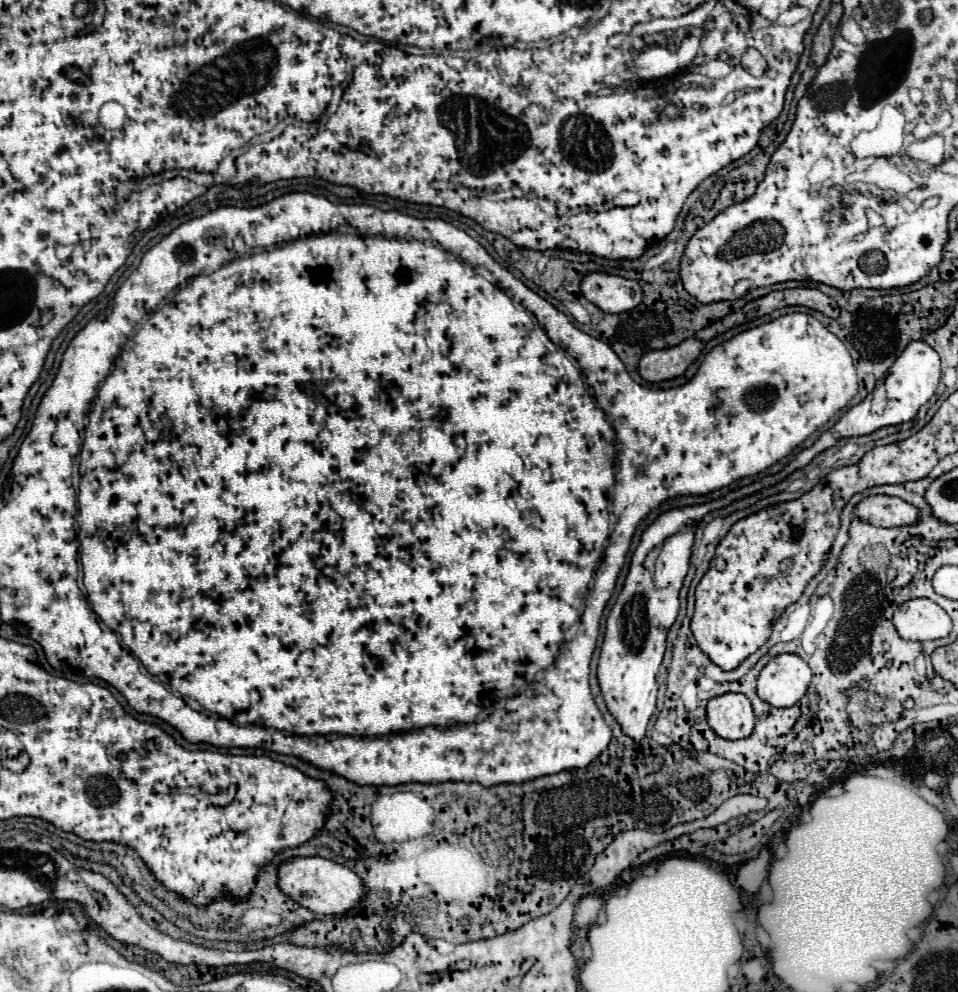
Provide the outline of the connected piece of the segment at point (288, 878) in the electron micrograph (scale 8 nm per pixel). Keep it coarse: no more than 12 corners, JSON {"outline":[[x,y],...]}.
{"outline":[[290,858],[278,888],[318,916],[360,902],[360,878],[332,860]]}

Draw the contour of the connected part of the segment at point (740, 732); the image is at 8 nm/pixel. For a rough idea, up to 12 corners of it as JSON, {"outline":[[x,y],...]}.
{"outline":[[744,694],[710,698],[706,718],[726,740],[754,730],[752,704]]}

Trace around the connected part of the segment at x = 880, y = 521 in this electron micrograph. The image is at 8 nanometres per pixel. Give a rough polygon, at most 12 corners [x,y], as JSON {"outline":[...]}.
{"outline":[[868,496],[854,514],[894,528],[916,522],[916,508],[892,496]]}

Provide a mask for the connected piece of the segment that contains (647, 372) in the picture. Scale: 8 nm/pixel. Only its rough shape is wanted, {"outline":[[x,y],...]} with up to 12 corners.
{"outline":[[688,338],[646,352],[638,372],[648,382],[678,378],[698,358],[702,342]]}

